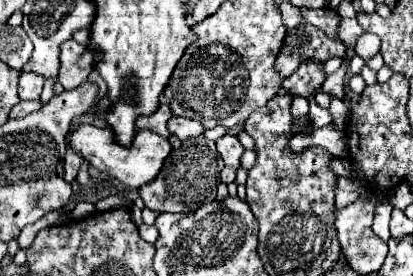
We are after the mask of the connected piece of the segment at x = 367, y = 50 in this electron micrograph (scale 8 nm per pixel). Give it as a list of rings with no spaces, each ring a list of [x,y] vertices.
[[[363,33],[359,39],[357,39],[357,47],[355,47],[355,53],[359,57],[363,57],[365,61],[369,61],[371,57],[375,57],[377,51],[380,51],[381,40],[375,33]]]

